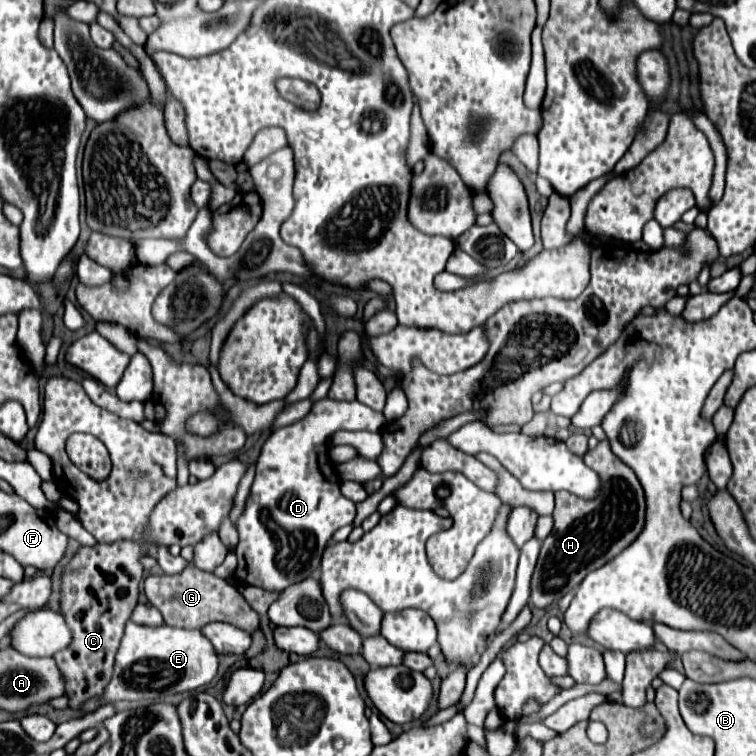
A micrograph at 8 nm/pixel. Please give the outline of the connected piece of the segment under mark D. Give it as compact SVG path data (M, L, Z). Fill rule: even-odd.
M321 399L315 401L307 417L269 435L255 463L251 495L237 523L239 545L235 555L239 565L235 577L239 581L267 591L283 591L291 583L307 579L319 567L331 535L355 519L355 503L341 495L341 479L327 457L327 439L339 429L381 431L383 425L383 413L359 401L339 403Z

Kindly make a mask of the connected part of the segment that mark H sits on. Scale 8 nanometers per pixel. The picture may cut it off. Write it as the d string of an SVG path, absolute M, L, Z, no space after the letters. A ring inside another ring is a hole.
M601 441L595 449L589 449L583 461L599 473L599 495L593 499L581 499L569 491L555 493L553 531L543 541L531 581L531 603L535 607L547 607L559 601L565 593L573 591L587 573L611 561L643 529L645 503L641 483L635 473L613 455L609 441Z

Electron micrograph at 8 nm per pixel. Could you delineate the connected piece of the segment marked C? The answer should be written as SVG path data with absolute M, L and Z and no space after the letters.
M97 543L97 547L81 547L79 553L65 567L61 609L67 619L67 625L73 631L73 641L71 641L71 647L55 653L55 661L59 663L59 669L63 671L67 679L67 695L69 695L71 709L79 709L87 699L103 695L103 689L107 687L111 679L115 651L119 649L125 623L137 605L139 583L143 581L143 567L139 565L141 557L143 557L143 551L139 551L135 543L115 543L111 547Z

